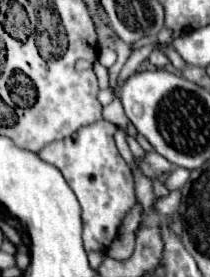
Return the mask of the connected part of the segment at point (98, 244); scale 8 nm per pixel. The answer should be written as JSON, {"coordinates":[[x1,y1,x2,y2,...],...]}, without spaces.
{"coordinates":[[99,120,95,124,79,128,65,140,47,144,43,150,37,152,39,158,43,158,43,162,53,164,63,174,63,178,75,192,83,208,83,244,87,252,107,250,115,240,119,226,127,216,127,210,131,210,131,206,135,204,133,176,129,166,117,152,113,140,115,130,115,124]]}

